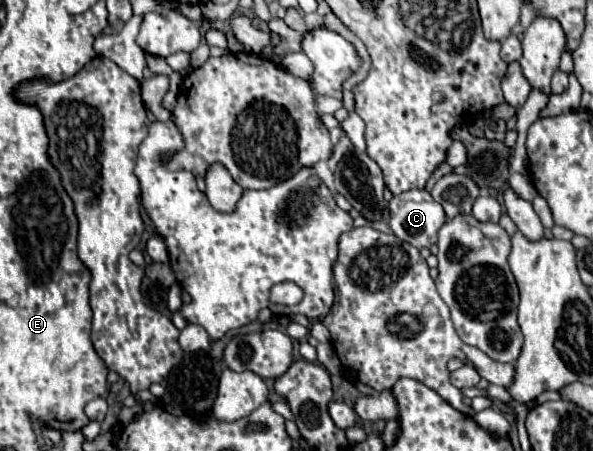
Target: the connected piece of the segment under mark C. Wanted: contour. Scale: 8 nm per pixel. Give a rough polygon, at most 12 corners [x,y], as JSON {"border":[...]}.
{"border":[[425,189],[389,201],[393,233],[431,247],[445,211]]}

